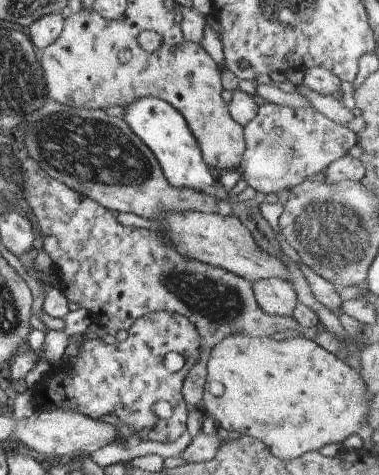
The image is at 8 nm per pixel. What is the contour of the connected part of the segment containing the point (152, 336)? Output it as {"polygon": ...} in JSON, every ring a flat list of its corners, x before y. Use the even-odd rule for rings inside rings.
{"polygon":[[160,310,134,320,123,342,115,341,113,344,106,344,102,338,94,335,82,336,79,341,78,355,71,361,64,362,63,366,51,367,42,378,42,382,31,390,36,410,42,412,57,408,74,410,92,420,104,420,116,416,122,424,134,430,134,437,140,442,156,440,160,443,170,443,180,438,180,435,186,431,186,418,191,409,182,396,181,386,188,371,198,362,198,348,200,348,200,338,194,325,180,314],[168,352,176,352,183,358,183,366,177,372,169,371,162,363,162,358],[156,400,166,400,170,404,172,407,170,418,162,420,152,412]]}

